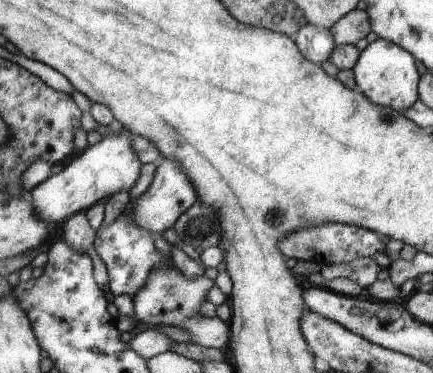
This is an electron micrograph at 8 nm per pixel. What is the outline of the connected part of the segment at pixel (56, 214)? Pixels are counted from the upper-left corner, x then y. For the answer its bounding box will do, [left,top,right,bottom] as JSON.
[31,122,143,224]

